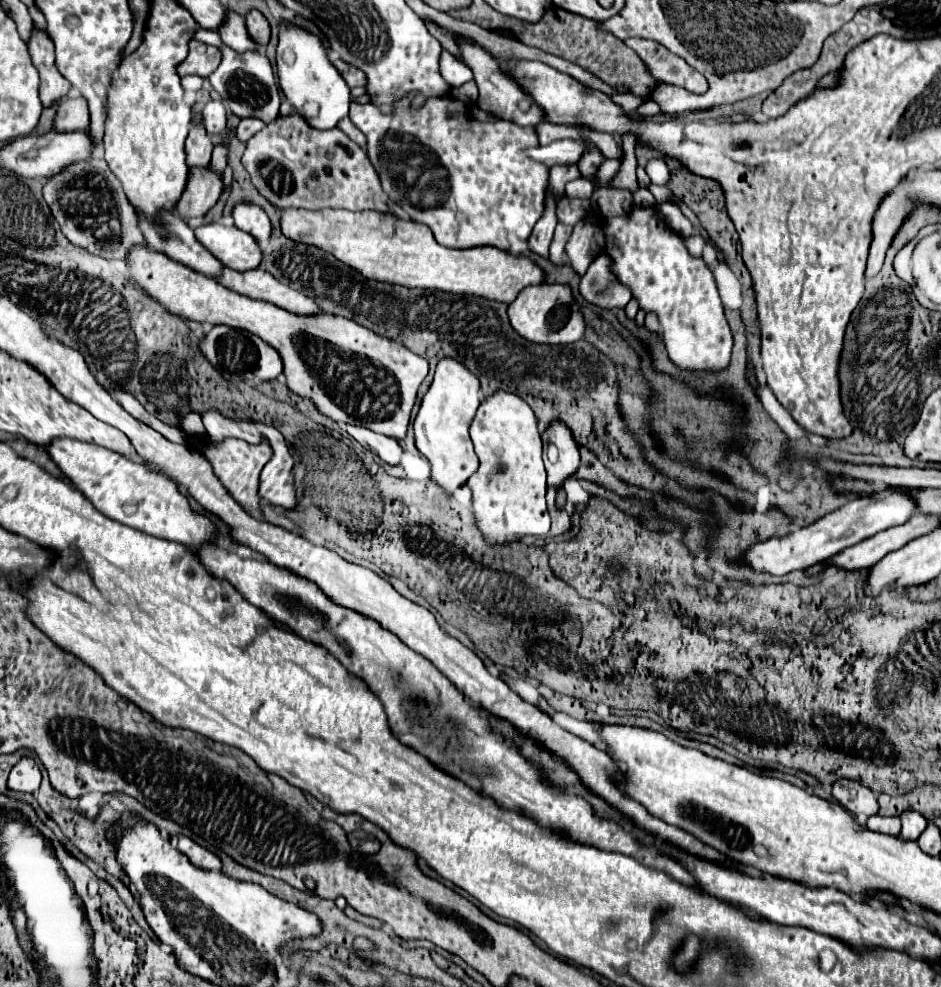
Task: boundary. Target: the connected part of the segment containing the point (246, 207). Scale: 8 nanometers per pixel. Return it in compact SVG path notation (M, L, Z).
M238 203L234 207L234 225L246 233L252 233L256 243L264 247L270 239L270 219L262 207L252 203Z

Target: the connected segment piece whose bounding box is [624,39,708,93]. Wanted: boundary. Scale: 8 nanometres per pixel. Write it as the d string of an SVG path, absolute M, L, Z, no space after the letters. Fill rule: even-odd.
M626 39L624 43L640 55L640 59L648 65L658 83L684 87L692 93L704 93L708 89L708 81L704 79L704 75L688 67L684 59L672 55L672 51L668 51L660 43L648 39Z

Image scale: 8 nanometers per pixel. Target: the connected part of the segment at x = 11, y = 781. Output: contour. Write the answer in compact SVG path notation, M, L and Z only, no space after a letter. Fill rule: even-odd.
M26 755L12 767L10 777L8 777L8 787L14 791L36 793L40 787L40 781L42 781L42 773L36 759Z

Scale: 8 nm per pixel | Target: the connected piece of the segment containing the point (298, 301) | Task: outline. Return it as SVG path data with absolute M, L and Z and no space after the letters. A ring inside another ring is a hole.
M132 247L126 255L126 267L130 273L128 281L170 313L192 321L208 321L210 325L224 323L244 329L272 345L282 357L288 387L296 395L312 397L316 407L332 421L362 425L394 439L406 437L418 387L428 375L428 361L408 347L360 327L354 319L320 313L312 299L284 287L274 275L262 269L240 273L224 267L224 275L216 281L146 247Z

